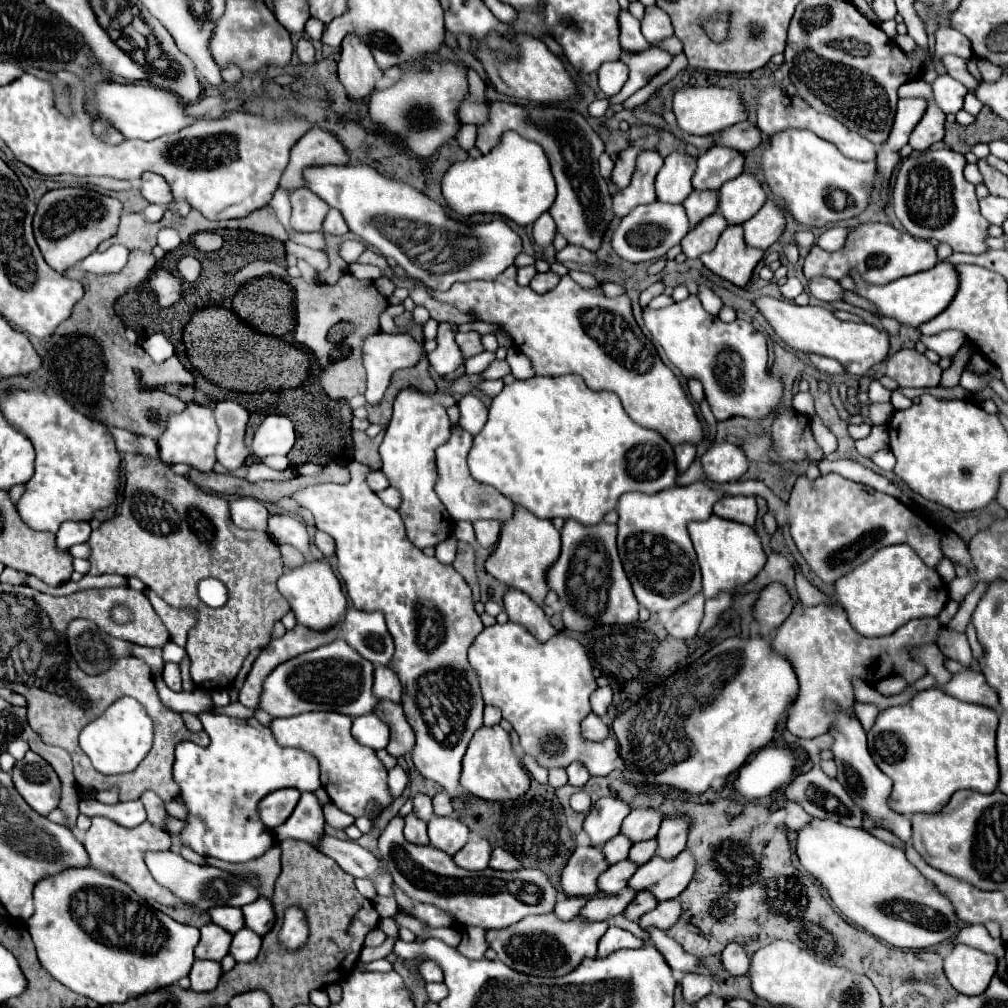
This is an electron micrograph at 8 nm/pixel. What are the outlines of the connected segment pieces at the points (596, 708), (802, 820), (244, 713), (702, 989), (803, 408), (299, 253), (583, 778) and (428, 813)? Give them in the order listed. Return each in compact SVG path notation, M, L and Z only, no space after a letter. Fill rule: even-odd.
M609 686L605 688L597 688L593 694L591 694L591 710L597 714L597 716L605 716L607 714L607 708L611 704L611 698L613 698L613 692Z
M785 800L785 806L783 806L783 808L787 810L785 826L787 826L789 830L799 830L799 828L803 828L807 822L811 822L811 816L805 814L805 810L803 810L799 804L791 802L791 808L789 808L789 802Z
M231 702L223 708L215 708L217 714L225 714L225 716L233 716L233 718L251 718L253 716L253 710L251 708L245 708L243 704L239 702Z
M685 974L681 980L681 992L683 992L683 1000L687 1004L695 1004L699 1002L703 996L707 996L713 988L713 976L711 978L703 978L703 974Z
M798 392L792 399L793 408L809 417L815 414L814 401L809 392Z
M287 242L287 250L293 250L293 254L295 254L297 258L305 260L307 264L313 264L313 268L315 268L317 272L325 270L327 264L329 264L329 262L327 262L327 254L317 252L317 250L311 250L311 248L305 248L305 246L297 246L297 244ZM319 266L323 266L323 268L319 268Z
M567 768L567 776L569 776L569 784L571 786L577 786L577 788L581 788L581 786L585 786L587 784L587 780L591 778L589 774L587 774L587 770L585 768Z
M415 794L415 796L411 796L411 800L413 800L413 812L427 822L433 816L431 798L425 796L425 794Z

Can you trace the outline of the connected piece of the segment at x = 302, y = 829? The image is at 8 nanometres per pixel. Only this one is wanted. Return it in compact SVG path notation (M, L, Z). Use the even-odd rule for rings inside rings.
M303 792L293 814L281 826L275 828L275 836L279 836L279 840L283 838L305 840L317 848L319 840L325 836L323 828L325 820L317 798L311 792Z

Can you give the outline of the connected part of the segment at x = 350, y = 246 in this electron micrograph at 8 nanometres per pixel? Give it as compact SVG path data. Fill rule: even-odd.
M345 240L345 242L341 242L339 244L339 256L347 262L347 264L353 264L359 256L361 256L361 252L365 250L365 244L363 242L359 242L359 240Z

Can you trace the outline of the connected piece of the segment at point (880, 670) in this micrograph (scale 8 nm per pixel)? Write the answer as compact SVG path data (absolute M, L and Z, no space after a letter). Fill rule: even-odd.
M795 592L791 594L791 598L795 600L793 612L777 628L777 634L771 638L771 650L775 650L787 662L791 662L799 680L799 694L795 696L795 700L787 710L787 730L793 736L811 740L825 734L831 724L831 718L823 712L821 702L825 698L831 698L839 704L841 710L851 708L851 704L855 702L851 686L853 676L873 686L879 680L895 674L897 670L901 670L901 676L909 684L927 674L921 664L909 660L909 656L905 654L905 646L933 644L935 634L941 628L937 618L911 620L889 636L865 638L851 628L845 612L839 606L825 606L825 604L805 606L803 602L799 602Z

